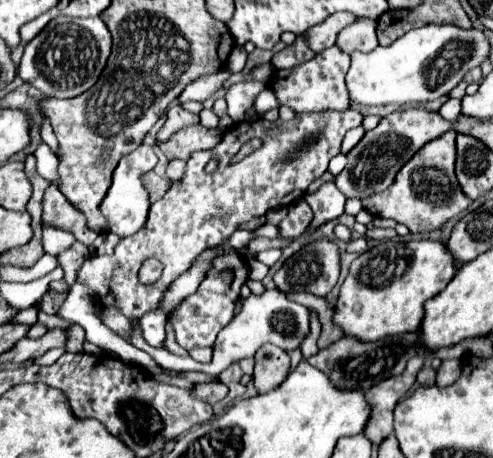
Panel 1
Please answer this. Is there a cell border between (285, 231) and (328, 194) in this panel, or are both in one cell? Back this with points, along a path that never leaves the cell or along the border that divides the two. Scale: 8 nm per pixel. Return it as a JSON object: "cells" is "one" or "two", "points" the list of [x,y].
{"cells":"two","points":[[305,197],[306,202],[308,202],[313,212],[313,220],[310,222],[308,228],[306,228],[306,231]]}

